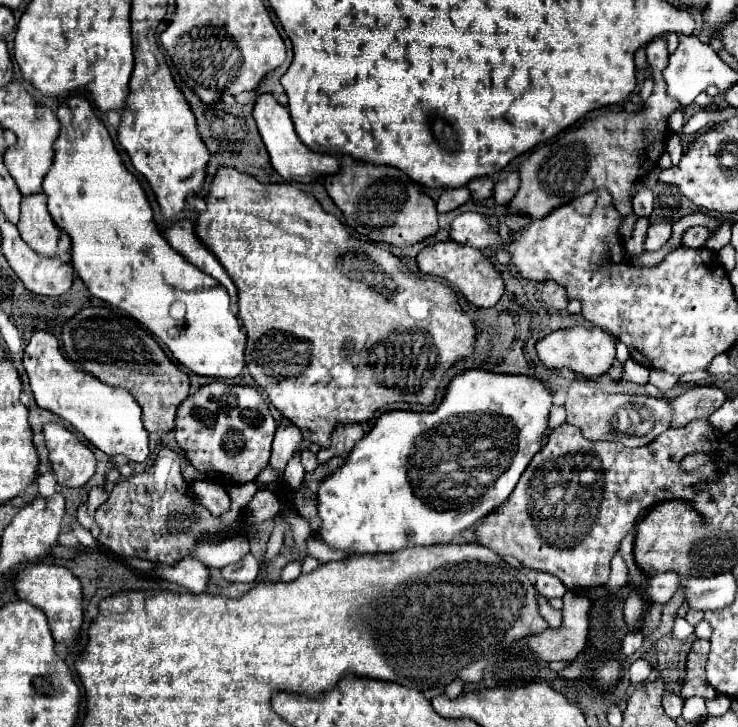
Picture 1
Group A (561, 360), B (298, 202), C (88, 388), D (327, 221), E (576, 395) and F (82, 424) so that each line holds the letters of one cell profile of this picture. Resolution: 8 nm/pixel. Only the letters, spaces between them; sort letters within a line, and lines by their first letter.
A
B D
C F
E

